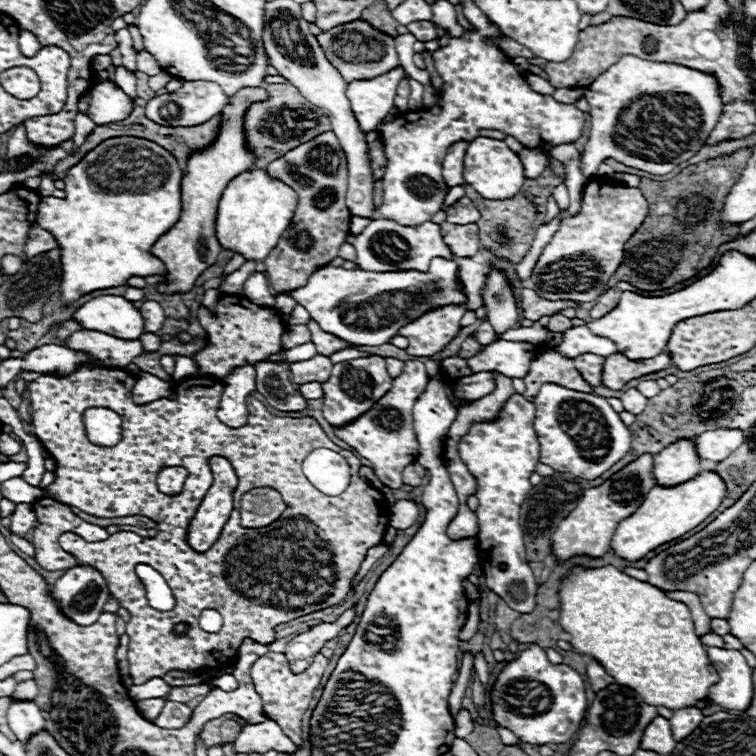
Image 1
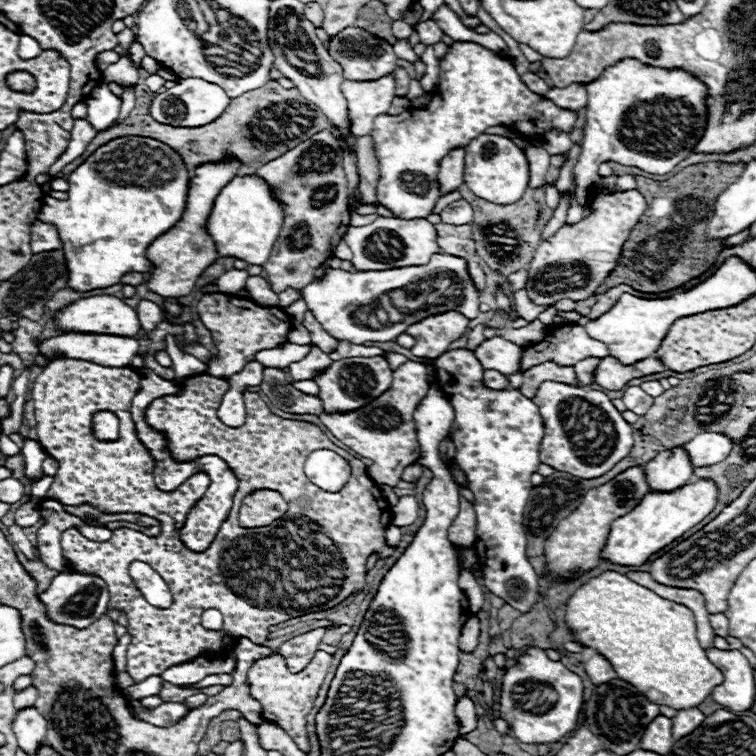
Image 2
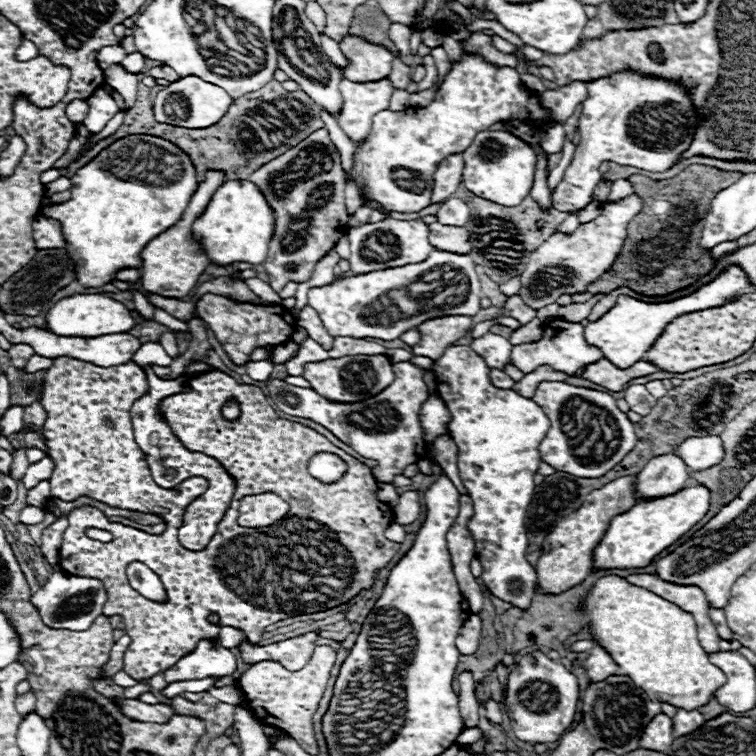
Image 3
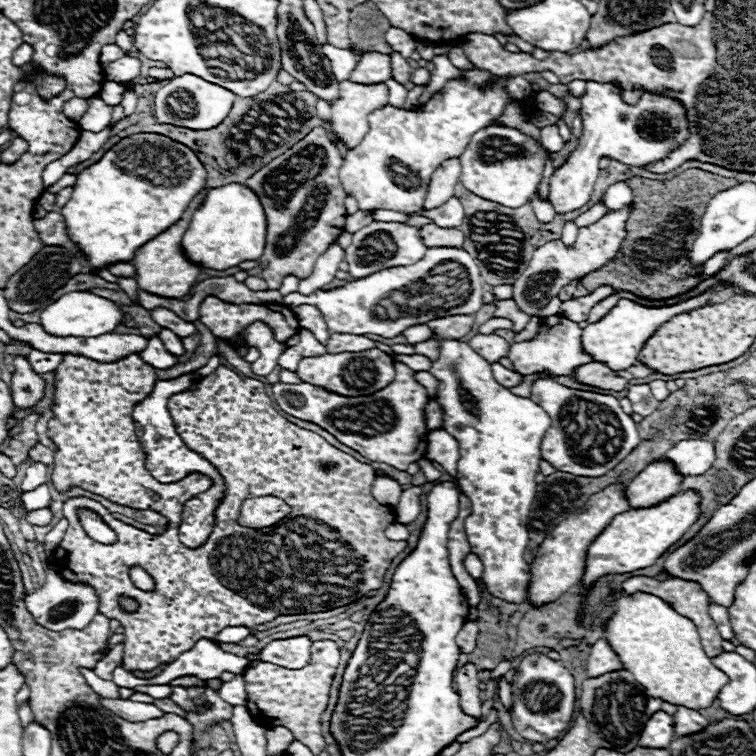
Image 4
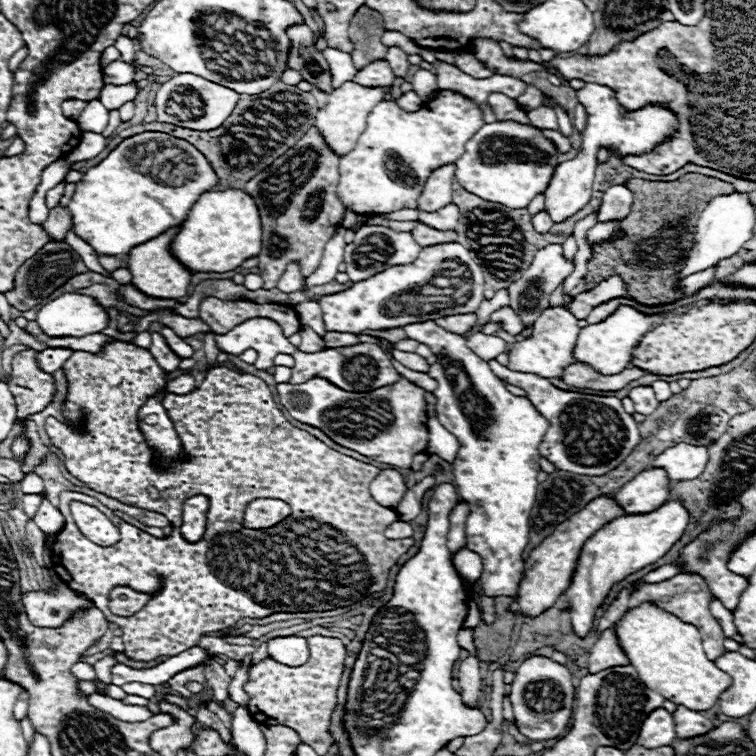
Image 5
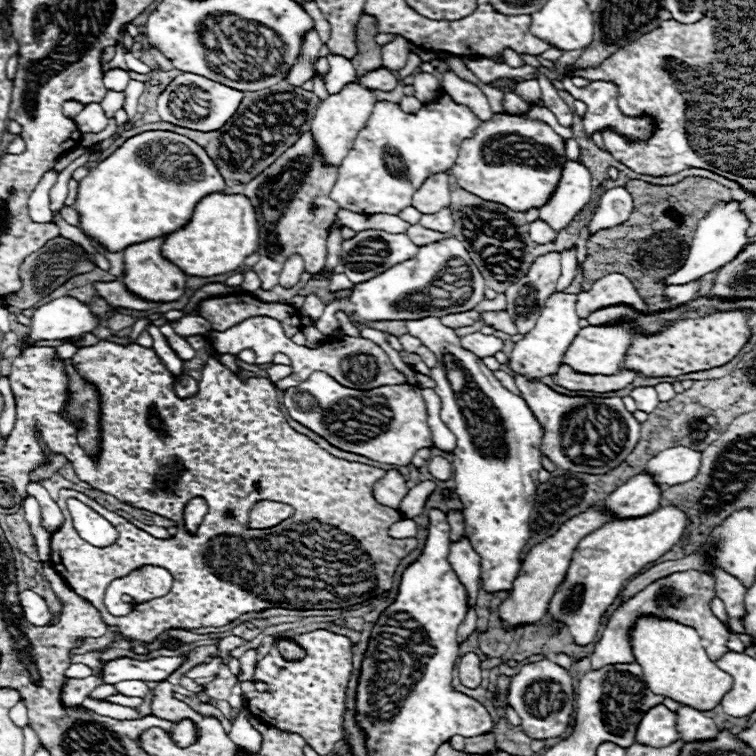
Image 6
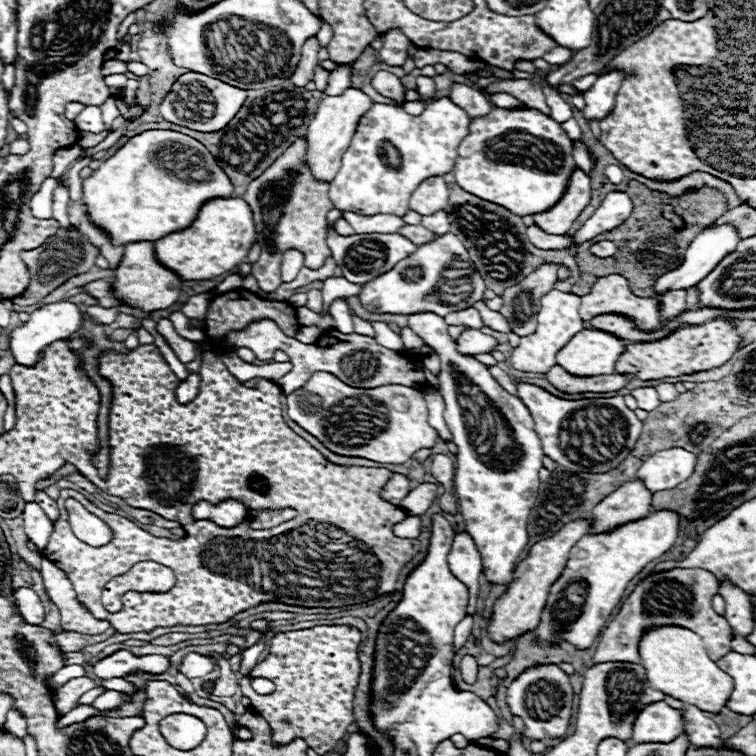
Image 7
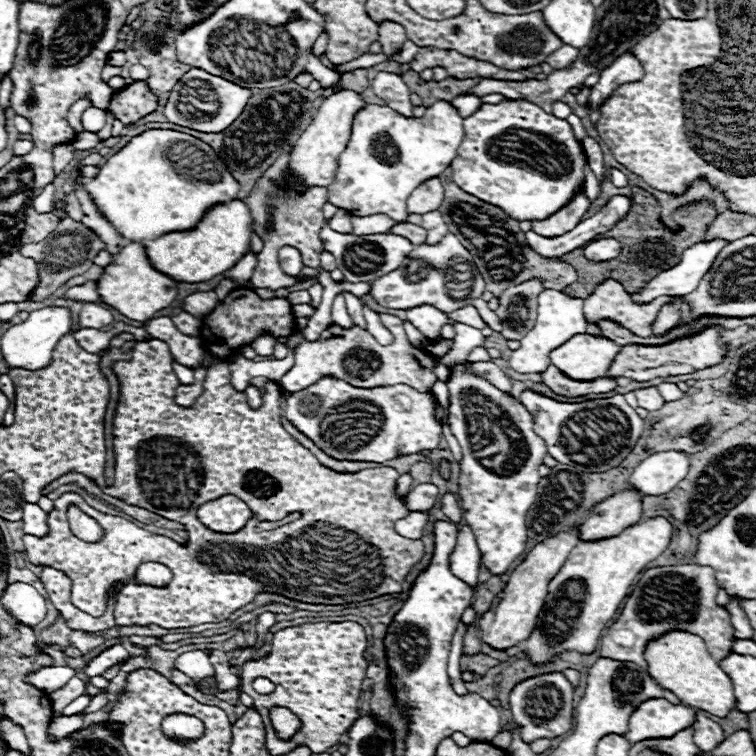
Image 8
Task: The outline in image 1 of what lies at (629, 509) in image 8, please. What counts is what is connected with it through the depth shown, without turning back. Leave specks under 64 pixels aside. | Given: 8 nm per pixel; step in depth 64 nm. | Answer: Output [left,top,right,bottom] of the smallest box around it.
[654,438,702,486]

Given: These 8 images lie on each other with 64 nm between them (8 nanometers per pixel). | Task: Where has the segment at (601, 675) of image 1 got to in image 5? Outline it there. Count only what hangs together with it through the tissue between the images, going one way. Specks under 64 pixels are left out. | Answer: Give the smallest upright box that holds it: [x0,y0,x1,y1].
[588,630,628,674]

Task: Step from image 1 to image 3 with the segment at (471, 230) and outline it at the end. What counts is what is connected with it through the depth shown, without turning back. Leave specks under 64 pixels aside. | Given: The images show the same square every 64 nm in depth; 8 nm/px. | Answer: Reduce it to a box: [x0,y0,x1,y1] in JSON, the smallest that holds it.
[430,224,470,254]

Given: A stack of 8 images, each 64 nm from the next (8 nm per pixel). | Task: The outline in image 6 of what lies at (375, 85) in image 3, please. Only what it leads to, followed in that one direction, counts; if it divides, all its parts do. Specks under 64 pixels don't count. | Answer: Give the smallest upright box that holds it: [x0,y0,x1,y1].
[310,82,378,166]

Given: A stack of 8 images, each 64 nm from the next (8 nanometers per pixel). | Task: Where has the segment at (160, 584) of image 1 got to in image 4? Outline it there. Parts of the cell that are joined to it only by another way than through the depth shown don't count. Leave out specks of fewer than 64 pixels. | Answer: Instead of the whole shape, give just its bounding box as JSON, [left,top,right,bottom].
[130,566,154,590]

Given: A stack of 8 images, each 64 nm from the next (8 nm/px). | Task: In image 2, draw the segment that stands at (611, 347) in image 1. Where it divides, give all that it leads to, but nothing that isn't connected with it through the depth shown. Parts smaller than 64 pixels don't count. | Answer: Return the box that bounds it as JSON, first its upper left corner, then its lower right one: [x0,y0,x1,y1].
[522,324,608,370]

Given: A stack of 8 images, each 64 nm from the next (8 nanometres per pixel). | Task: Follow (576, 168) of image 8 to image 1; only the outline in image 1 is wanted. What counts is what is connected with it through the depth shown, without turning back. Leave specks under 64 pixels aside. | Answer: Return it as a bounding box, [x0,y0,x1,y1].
[464,136,524,198]

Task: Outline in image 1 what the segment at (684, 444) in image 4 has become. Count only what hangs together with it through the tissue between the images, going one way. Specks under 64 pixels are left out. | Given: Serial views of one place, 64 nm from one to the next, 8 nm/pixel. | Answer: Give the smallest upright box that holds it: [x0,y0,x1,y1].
[696,428,744,462]

